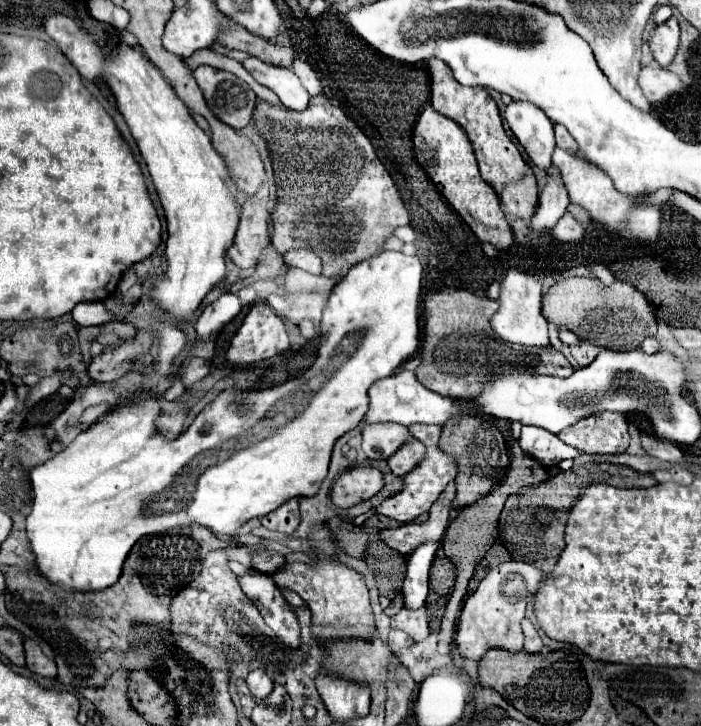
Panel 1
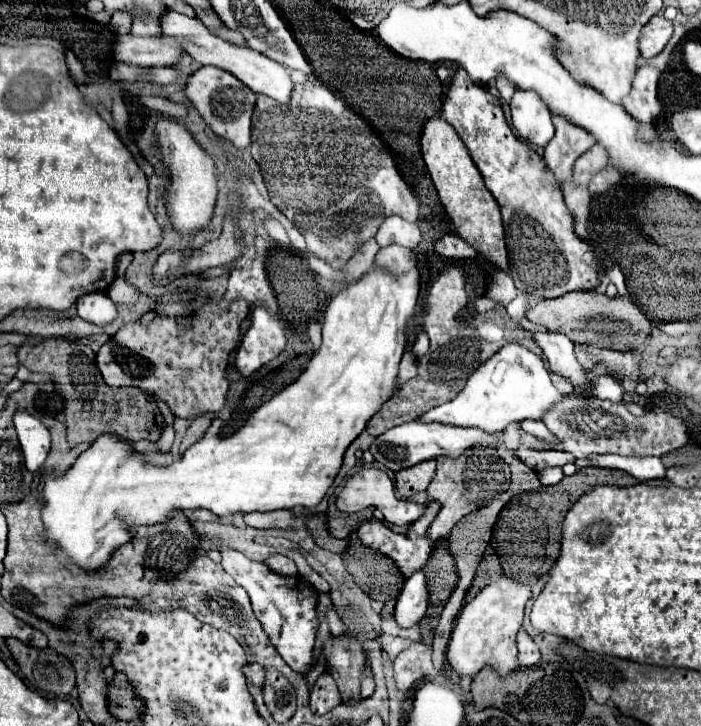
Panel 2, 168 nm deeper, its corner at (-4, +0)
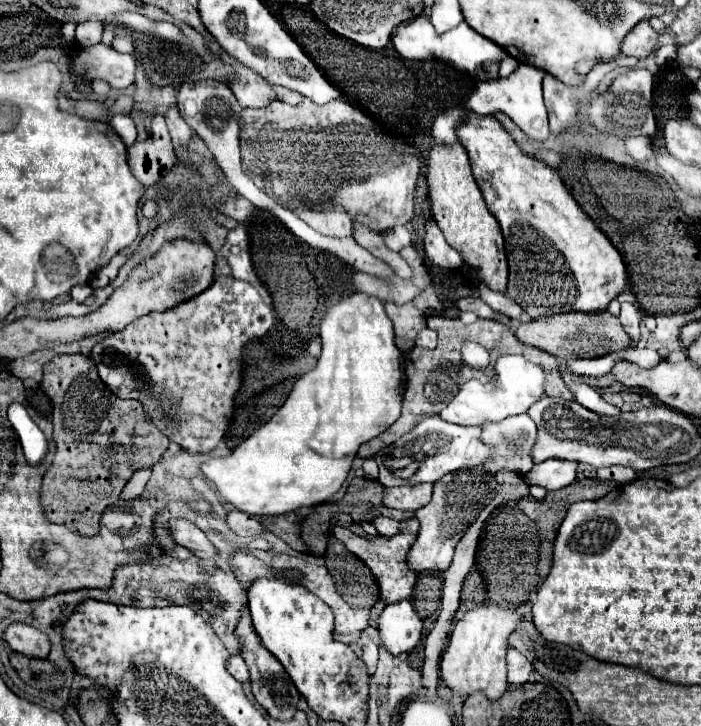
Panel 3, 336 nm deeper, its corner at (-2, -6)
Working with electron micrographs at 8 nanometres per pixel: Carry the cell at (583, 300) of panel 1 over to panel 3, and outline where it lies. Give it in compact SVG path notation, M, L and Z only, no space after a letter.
M570 311L568 315L550 315L544 319L526 321L526 323L518 325L516 337L526 345L534 345L556 357L570 357L570 355L600 357L610 351L630 347L630 337L624 331L622 323L618 321L618 317L614 317L608 311L600 311L600 313L592 313L592 315Z

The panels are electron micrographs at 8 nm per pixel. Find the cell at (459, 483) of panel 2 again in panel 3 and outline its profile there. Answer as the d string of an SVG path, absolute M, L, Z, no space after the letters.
M480 467L454 471L444 475L434 483L432 501L416 511L416 519L420 521L418 537L408 553L408 565L422 573L422 571L444 571L452 563L454 547L466 529L476 521L480 511L496 497L498 481L494 475L486 473Z

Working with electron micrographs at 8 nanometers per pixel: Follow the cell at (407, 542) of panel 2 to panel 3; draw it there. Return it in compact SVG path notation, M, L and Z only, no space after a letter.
M416 517L402 523L402 531L398 535L394 535L394 537L382 537L382 535L378 535L378 537L358 537L356 533L352 533L352 531L348 531L344 527L334 527L334 535L336 535L336 539L340 539L346 545L348 551L358 555L372 569L374 577L378 579L380 595L382 595L384 603L402 601L402 599L412 595L418 573L408 567L406 557L408 557L408 551L410 551L412 543L416 541L416 535L418 535L418 519Z

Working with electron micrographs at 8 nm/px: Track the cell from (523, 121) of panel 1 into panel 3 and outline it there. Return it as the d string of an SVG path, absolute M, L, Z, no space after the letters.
M520 65L512 75L506 79L491 79L477 84L476 89L466 101L466 109L479 115L494 115L498 111L506 113L530 139L546 141L548 139L548 117L546 107L542 101L542 77L546 71L532 67L532 65Z

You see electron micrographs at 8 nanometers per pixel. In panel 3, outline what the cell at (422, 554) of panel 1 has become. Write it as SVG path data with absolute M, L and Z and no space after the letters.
M412 599L386 605L378 621L378 631L384 647L390 653L398 655L412 651L422 637L422 619L416 615Z

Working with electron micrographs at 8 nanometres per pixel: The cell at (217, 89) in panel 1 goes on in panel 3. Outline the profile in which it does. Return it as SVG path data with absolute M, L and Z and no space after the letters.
M216 79L184 83L178 91L178 109L180 109L180 115L184 117L184 121L204 139L204 143L212 151L216 163L220 165L220 169L224 171L224 175L228 177L232 187L242 197L246 197L250 203L254 203L258 209L264 209L264 211L276 215L276 219L280 219L280 223L288 225L294 219L294 215L290 211L282 209L260 187L256 187L250 177L242 175L244 173L242 171L242 161L240 161L240 115L242 115L242 107L234 99L234 93L230 91L230 87L226 83L216 81Z

